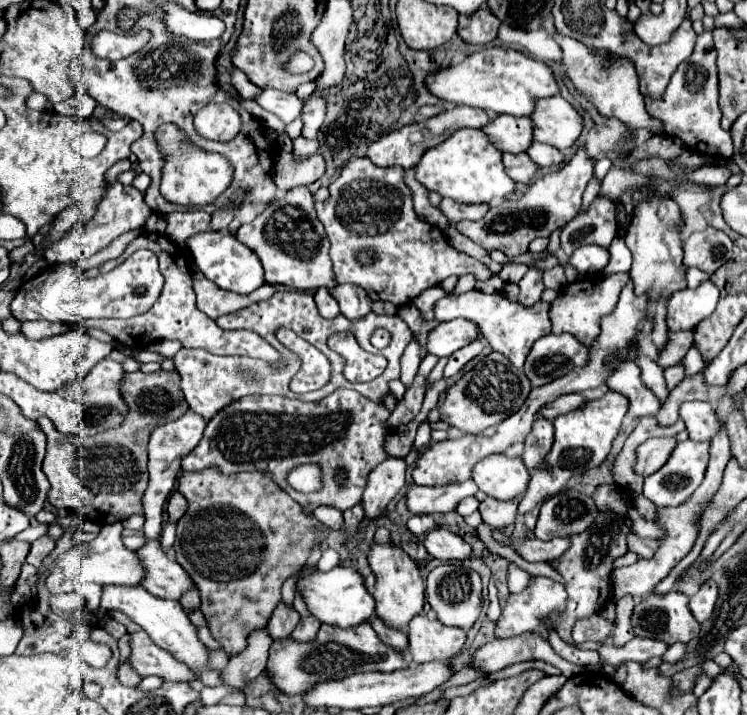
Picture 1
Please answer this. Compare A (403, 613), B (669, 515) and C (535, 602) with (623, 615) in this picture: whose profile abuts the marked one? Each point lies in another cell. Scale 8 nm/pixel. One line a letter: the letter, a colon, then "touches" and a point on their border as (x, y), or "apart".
A: apart
B: touches (625, 596)
C: apart

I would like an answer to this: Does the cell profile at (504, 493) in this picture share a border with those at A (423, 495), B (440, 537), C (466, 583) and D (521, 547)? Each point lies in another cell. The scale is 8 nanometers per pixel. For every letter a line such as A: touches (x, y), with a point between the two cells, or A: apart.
A: touches (475, 483)
B: apart
C: apart
D: apart

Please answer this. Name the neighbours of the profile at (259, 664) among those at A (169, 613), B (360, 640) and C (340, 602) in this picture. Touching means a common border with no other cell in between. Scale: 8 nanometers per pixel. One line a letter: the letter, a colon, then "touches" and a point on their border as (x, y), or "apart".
A: touches (223, 677)
B: touches (268, 653)
C: apart

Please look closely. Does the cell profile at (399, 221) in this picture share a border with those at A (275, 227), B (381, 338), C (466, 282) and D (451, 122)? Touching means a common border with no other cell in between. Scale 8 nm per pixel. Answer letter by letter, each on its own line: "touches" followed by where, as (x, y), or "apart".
A: touches (328, 240)
B: apart
C: touches (469, 274)
D: touches (383, 166)

